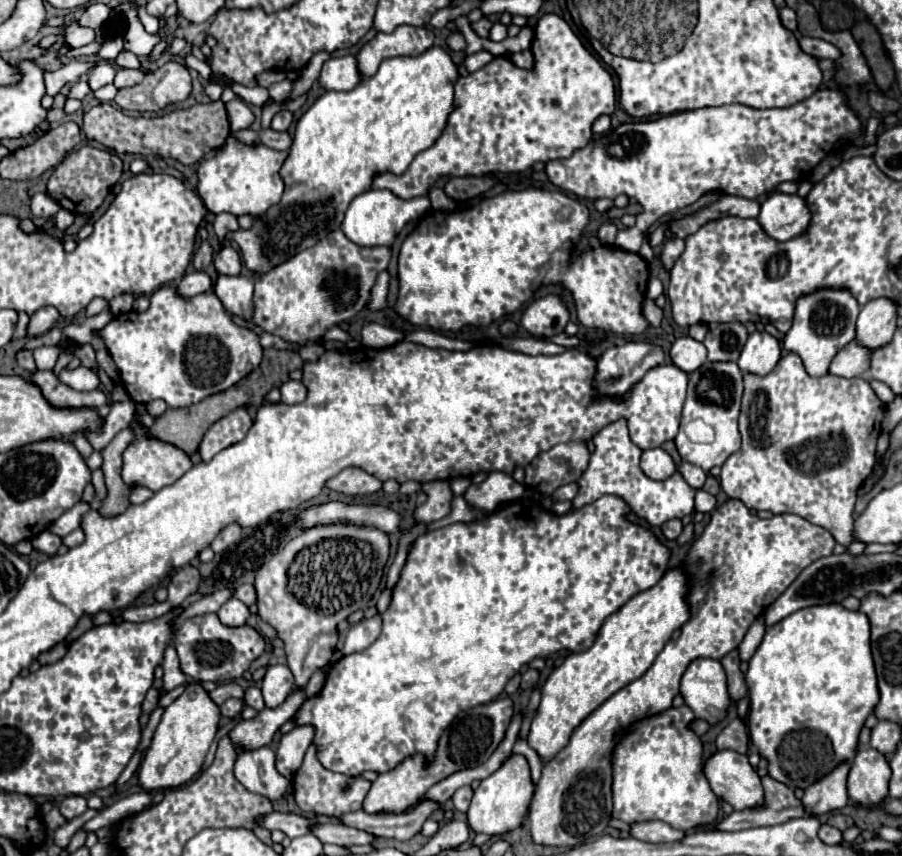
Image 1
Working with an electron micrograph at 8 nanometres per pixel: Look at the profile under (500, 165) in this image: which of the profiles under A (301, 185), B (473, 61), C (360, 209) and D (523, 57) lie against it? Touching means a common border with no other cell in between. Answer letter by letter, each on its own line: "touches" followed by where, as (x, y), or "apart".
A: touches (427, 148)
B: touches (483, 66)
C: touches (396, 194)
D: touches (519, 66)

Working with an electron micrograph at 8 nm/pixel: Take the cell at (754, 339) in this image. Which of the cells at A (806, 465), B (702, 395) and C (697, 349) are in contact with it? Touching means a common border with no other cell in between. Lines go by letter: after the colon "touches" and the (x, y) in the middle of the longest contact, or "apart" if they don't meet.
A: touches (766, 373)
B: touches (739, 368)
C: apart

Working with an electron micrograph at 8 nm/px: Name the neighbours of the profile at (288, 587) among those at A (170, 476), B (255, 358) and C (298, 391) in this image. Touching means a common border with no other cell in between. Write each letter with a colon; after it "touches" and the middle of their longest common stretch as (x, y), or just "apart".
A: apart
B: apart
C: apart

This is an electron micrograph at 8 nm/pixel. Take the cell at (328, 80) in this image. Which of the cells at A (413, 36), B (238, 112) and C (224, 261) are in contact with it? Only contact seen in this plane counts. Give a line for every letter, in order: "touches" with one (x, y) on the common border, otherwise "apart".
A: touches (358, 66)
B: apart
C: apart

